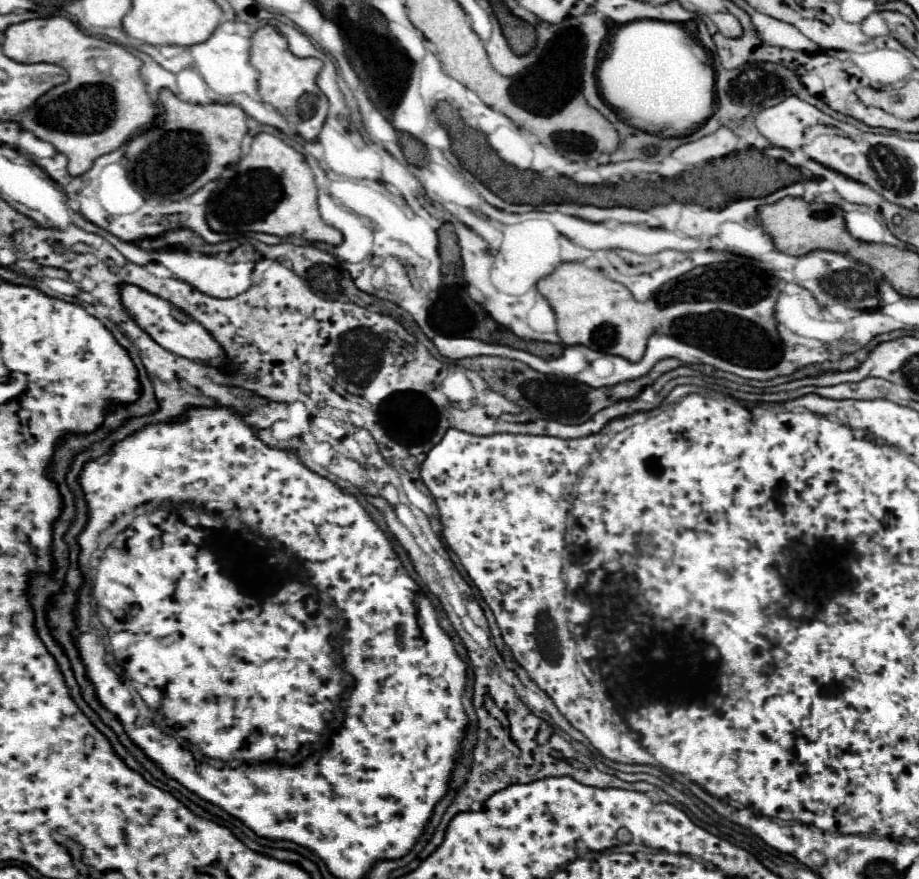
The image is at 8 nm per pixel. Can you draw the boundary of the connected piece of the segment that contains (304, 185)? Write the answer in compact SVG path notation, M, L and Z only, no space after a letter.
M256 134L250 152L242 156L234 172L222 174L218 190L208 202L206 216L210 228L216 232L266 232L276 236L302 236L310 242L326 242L332 246L342 244L342 234L318 214L312 168L300 152L272 134Z

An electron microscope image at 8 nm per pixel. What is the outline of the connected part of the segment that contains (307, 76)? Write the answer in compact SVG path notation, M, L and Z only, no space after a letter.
M264 26L252 34L250 62L260 72L260 98L272 104L290 122L294 122L298 134L304 140L316 140L328 112L328 98L316 84L316 76L322 70L322 62L318 58L296 58L288 50L286 38L282 38L282 34L274 26Z

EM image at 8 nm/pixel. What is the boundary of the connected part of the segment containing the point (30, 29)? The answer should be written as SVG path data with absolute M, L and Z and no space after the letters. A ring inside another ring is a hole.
M52 16L10 24L4 30L2 50L14 62L50 62L68 70L68 80L40 96L36 106L24 110L18 124L22 130L32 132L66 154L70 176L80 176L90 170L98 156L126 144L140 126L152 122L156 116L156 106L140 76L142 60L118 44L84 34L68 18Z

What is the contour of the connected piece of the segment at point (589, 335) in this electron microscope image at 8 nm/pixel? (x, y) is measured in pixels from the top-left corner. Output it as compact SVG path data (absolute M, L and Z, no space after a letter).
M564 262L538 282L540 294L556 314L558 336L566 346L582 344L638 362L648 338L656 330L664 330L672 338L748 368L772 368L782 360L782 338L778 338L778 322L774 316L774 306L780 296L776 288L778 280L770 274L768 288L768 272L750 262L722 262L694 268L682 278L662 286L646 302L634 300L622 284L612 282L582 262Z

